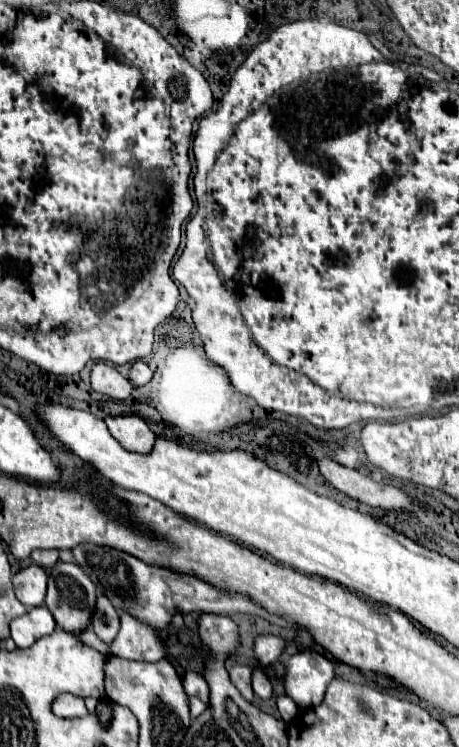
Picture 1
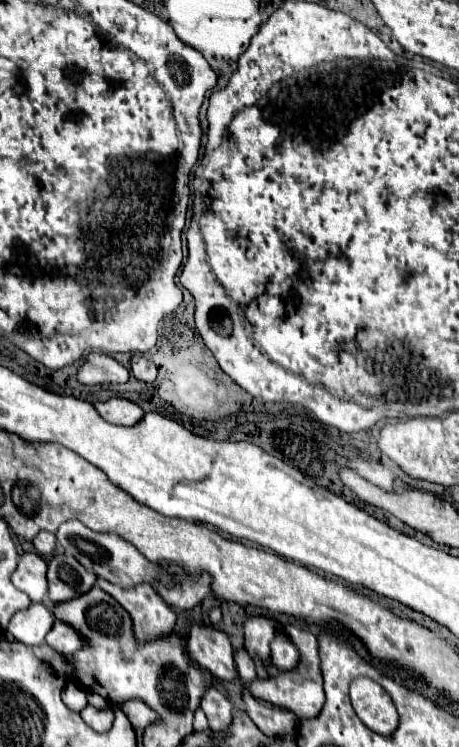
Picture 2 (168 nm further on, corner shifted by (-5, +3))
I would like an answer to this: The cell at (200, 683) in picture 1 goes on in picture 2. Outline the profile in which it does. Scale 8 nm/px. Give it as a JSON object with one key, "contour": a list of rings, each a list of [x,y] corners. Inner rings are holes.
{"contour":[[[208,687],[204,691],[200,707],[202,707],[202,711],[208,717],[208,723],[210,723],[212,731],[228,729],[228,723],[232,721],[232,709],[234,707],[216,687]]]}

